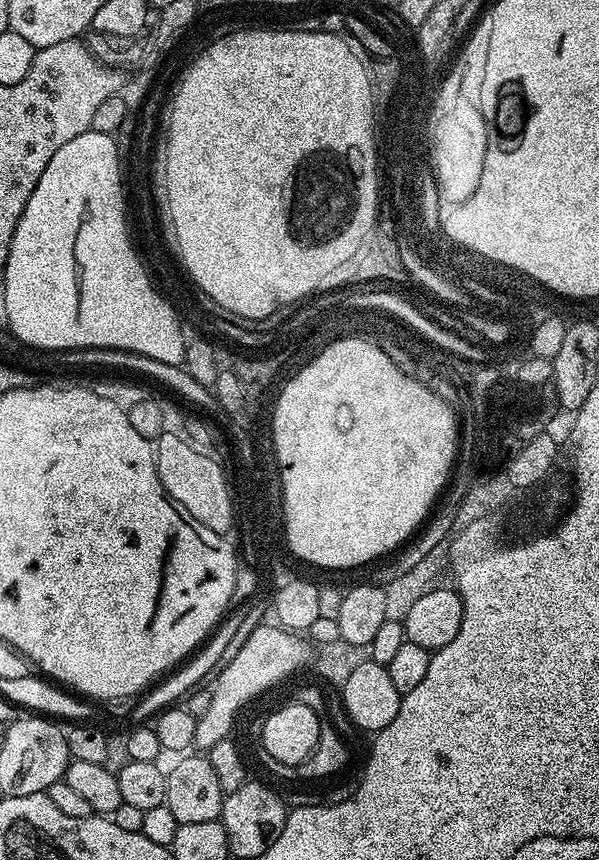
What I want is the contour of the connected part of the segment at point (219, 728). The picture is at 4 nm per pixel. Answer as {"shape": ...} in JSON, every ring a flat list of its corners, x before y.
{"shape":[[260,623,246,642,243,642,238,654,215,673,210,684,210,706,206,709,206,714,199,716,196,722,195,747,207,750,218,742,229,739,233,735,232,727,236,724,236,715,255,696,262,695,267,688,282,683,291,672,298,671,308,660,307,647,309,645,297,633,289,632,287,628,276,624]]}

